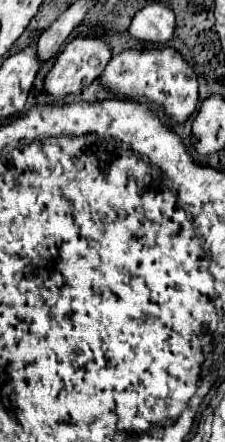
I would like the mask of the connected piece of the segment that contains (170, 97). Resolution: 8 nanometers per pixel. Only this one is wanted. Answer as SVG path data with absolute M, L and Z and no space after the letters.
M174 47L126 49L120 55L114 55L102 73L102 85L116 95L158 101L174 121L188 119L198 103L198 75Z

